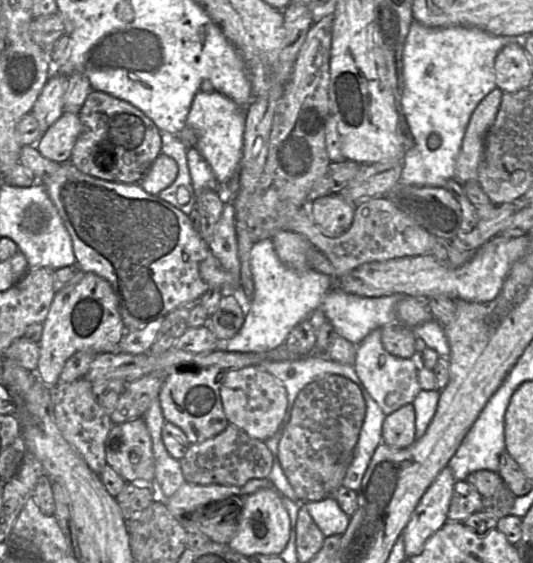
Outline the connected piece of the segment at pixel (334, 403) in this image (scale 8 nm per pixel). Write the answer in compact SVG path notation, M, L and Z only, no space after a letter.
M340 375L324 376L299 392L278 445L281 467L299 503L323 500L339 488L365 413L361 391L351 380Z

